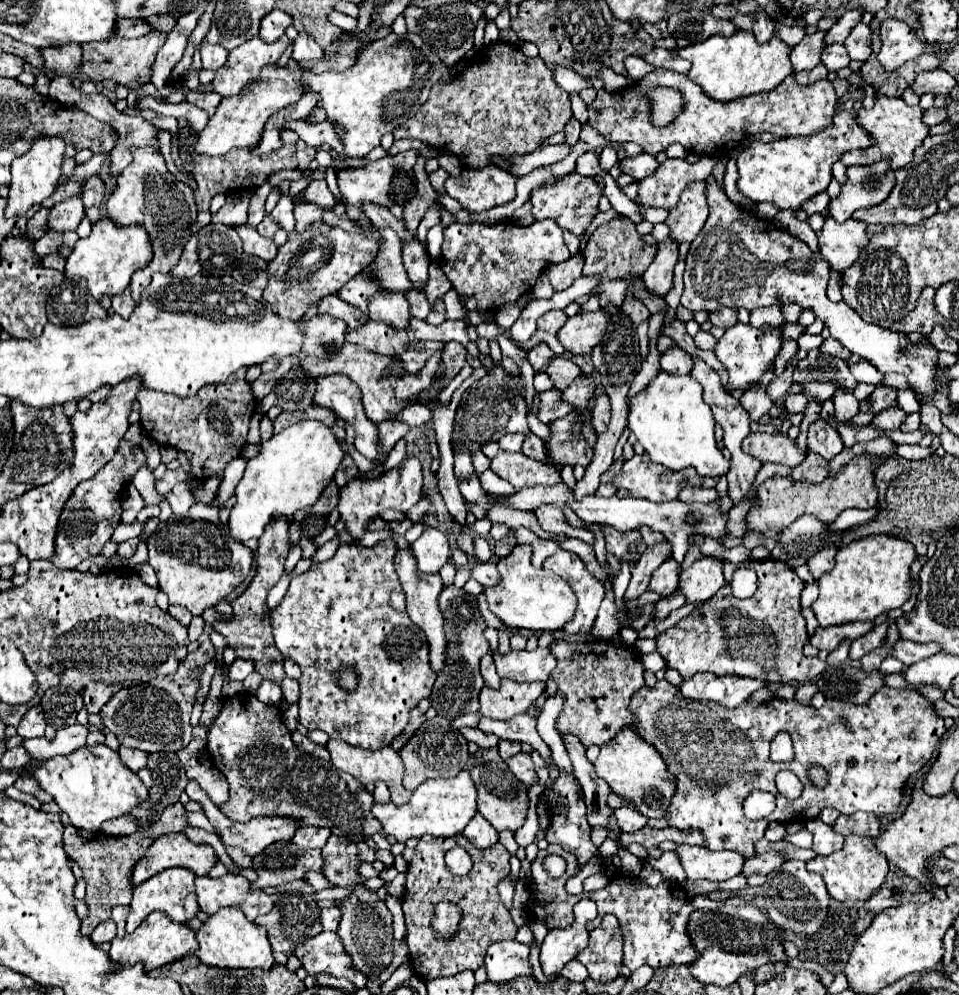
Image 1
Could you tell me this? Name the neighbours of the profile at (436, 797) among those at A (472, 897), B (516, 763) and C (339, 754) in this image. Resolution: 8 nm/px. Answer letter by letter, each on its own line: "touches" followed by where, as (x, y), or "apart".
A: touches (440, 836)
B: apart
C: touches (402, 804)

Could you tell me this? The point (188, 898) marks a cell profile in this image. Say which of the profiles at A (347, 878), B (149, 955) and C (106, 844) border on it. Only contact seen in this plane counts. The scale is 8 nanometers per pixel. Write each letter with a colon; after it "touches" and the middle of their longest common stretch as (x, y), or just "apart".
A: apart
B: touches (161, 912)
C: touches (132, 895)

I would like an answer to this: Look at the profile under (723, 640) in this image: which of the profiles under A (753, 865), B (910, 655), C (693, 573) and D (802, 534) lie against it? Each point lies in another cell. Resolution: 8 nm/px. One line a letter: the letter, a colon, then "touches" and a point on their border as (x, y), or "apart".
A: apart
B: apart
C: touches (723, 583)
D: touches (783, 562)

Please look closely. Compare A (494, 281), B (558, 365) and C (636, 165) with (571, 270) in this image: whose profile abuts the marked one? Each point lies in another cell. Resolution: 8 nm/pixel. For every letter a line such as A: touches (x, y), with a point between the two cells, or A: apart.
A: touches (555, 263)
B: apart
C: apart

